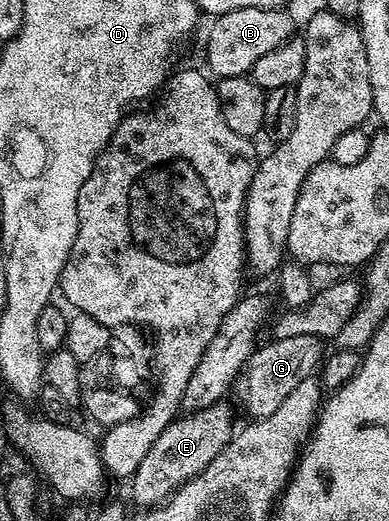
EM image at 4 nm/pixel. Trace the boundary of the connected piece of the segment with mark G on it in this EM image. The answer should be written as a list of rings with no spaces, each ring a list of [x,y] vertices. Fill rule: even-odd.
[[[314,335],[270,338],[268,342],[262,342],[252,357],[245,362],[245,369],[238,375],[235,384],[235,395],[237,391],[237,399],[241,402],[242,409],[249,414],[250,420],[271,417],[271,413],[275,413],[275,409],[283,405],[284,399],[301,382],[314,378],[323,361],[323,341]]]

